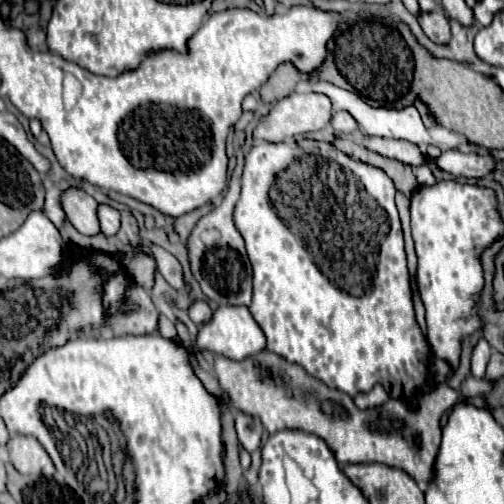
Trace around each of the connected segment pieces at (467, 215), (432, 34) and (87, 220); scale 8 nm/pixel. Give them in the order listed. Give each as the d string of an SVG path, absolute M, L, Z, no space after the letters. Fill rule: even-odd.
M437 182L435 186L427 188L421 186L411 196L411 232L413 232L415 252L419 258L417 286L421 302L425 306L429 346L437 356L443 356L443 360L457 364L461 354L461 340L479 328L475 302L479 290L483 288L483 274L477 256L503 232L503 224L495 210L495 196L487 188L459 184L459 182Z
M433 10L433 12L419 12L417 14L417 20L423 28L423 32L433 40L433 42L439 42L439 44L447 44L449 38L451 38L451 32L449 32L449 22L445 18L443 12L439 10Z
M67 188L61 194L61 206L67 214L67 220L81 232L81 234L99 234L99 220L97 220L97 200L91 198L81 188Z

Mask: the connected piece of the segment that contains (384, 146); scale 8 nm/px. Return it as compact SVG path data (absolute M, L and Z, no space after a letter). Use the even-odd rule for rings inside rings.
M365 138L365 140L367 140L367 148L371 148L373 152L377 152L381 156L387 156L387 158L401 160L401 162L413 166L413 168L425 162L421 148L411 144L411 142L385 140L385 138Z

